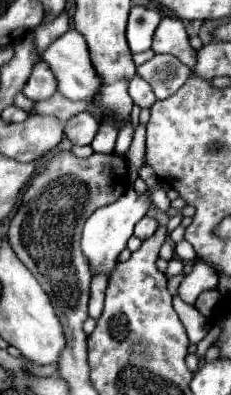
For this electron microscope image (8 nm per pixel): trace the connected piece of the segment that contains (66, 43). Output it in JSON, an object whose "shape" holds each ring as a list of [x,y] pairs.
{"shape":[[[70,28],[64,36],[60,36],[58,40],[54,40],[46,48],[46,52],[42,54],[42,60],[46,60],[48,66],[52,68],[54,76],[56,76],[56,82],[58,82],[58,90],[66,98],[70,98],[74,102],[84,100],[90,106],[96,102],[98,90],[102,86],[102,80],[100,80],[100,76],[96,74],[96,70],[92,66],[92,60],[90,60],[90,54],[88,54],[88,46],[86,46],[86,40],[84,40],[82,34],[78,34],[74,28]]]}

